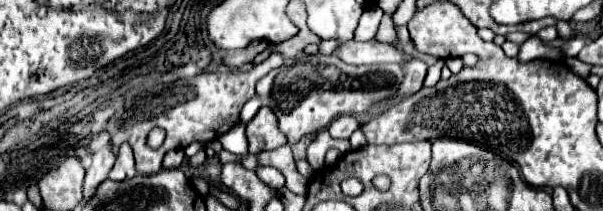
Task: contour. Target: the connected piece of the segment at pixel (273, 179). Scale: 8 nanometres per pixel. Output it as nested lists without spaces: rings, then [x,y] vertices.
[[[259,167],[259,179],[273,189],[281,189],[285,183],[285,177],[281,177],[281,171],[275,167]]]

